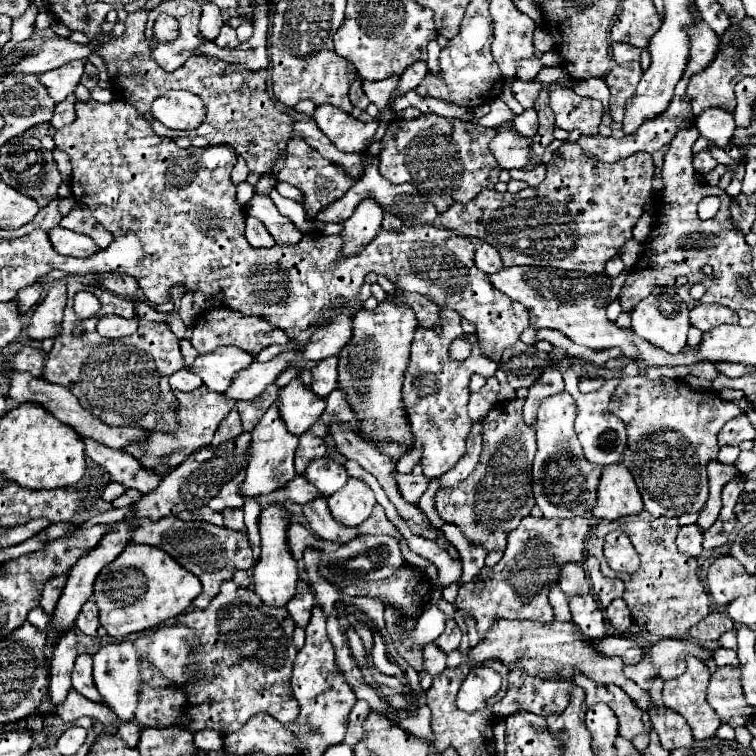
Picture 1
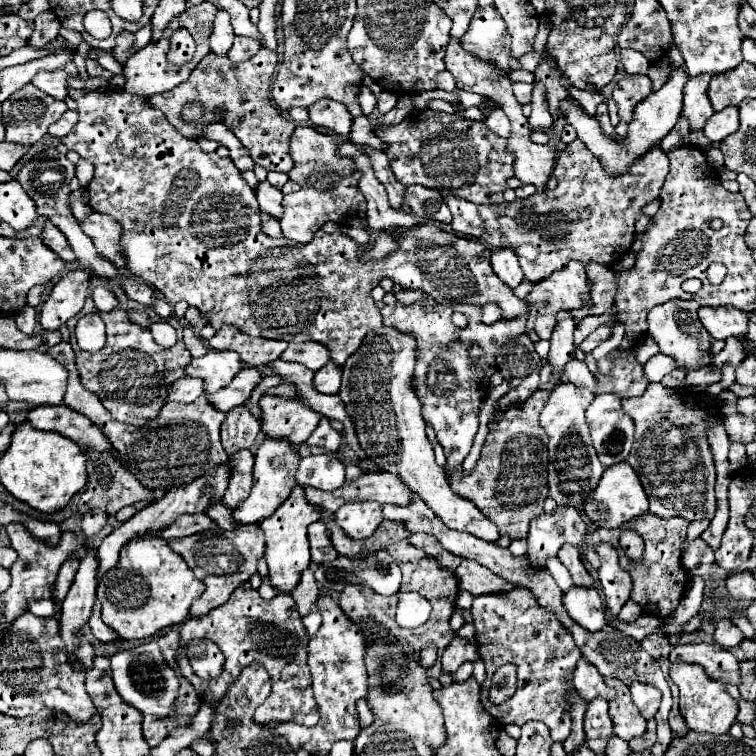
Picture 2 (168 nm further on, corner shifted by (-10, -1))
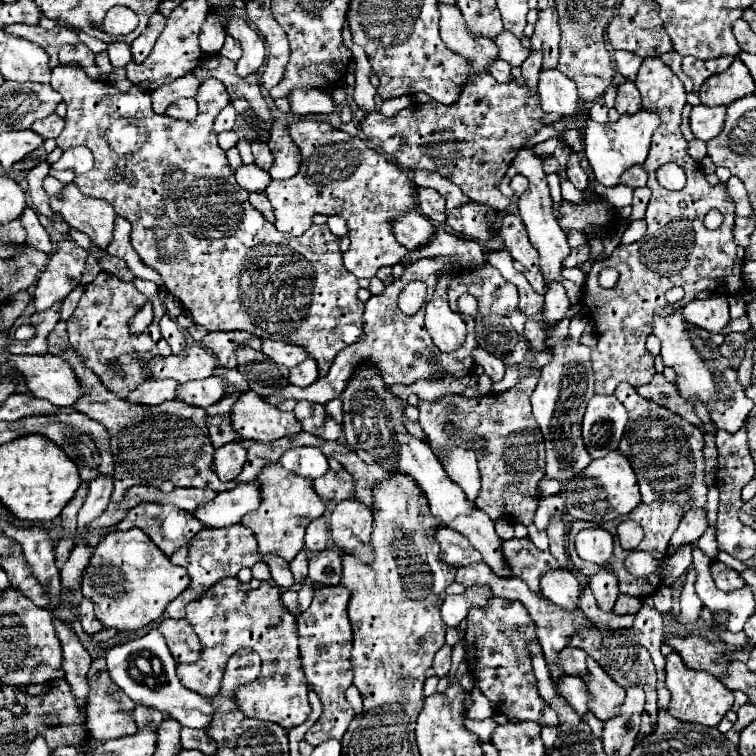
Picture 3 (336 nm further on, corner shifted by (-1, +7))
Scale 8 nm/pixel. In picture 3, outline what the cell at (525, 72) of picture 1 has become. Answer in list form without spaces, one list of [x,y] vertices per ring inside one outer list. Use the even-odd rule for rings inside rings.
[[[504,31],[502,35],[498,35],[498,39],[494,39],[494,43],[498,45],[498,57],[506,63],[510,63],[512,67],[514,65],[522,65],[524,59],[530,55],[530,49],[522,47],[520,39],[510,35],[510,31]]]

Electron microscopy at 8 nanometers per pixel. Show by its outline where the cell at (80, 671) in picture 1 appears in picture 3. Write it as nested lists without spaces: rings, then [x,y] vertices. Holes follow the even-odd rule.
[[[96,657],[90,665],[88,671],[88,707],[86,707],[86,727],[90,731],[90,737],[94,741],[110,741],[110,739],[118,739],[124,735],[134,735],[138,731],[132,713],[134,713],[134,701],[126,699],[126,695],[122,695],[122,691],[118,691],[118,687],[114,687],[114,683],[110,683],[110,677],[106,675],[106,661],[104,657]]]

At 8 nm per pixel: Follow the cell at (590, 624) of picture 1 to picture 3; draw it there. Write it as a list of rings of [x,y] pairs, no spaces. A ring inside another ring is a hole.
[[[556,569],[556,571],[548,571],[546,575],[542,575],[540,589],[542,589],[542,595],[550,599],[554,605],[566,611],[578,609],[582,587],[576,575],[570,573],[568,569]]]

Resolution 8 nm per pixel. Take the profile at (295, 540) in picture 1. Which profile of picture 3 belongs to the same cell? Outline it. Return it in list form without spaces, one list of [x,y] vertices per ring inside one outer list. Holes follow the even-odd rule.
[[[318,517],[306,527],[306,549],[316,553],[326,549],[326,543],[328,543],[328,523],[324,517]]]

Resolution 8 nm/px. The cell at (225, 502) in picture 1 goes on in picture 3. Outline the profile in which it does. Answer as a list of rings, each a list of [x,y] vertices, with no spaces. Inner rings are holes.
[[[238,441],[228,443],[226,447],[214,451],[214,469],[218,471],[218,477],[222,481],[236,481],[244,463],[246,463],[246,449]]]

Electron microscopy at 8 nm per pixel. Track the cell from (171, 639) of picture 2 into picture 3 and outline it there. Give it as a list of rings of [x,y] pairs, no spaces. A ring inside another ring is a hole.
[[[164,619],[158,625],[158,631],[164,635],[168,649],[172,653],[172,657],[176,659],[176,663],[194,663],[200,659],[202,655],[202,645],[198,635],[194,635],[194,631],[190,629],[190,625],[182,619],[174,619],[174,627],[170,629],[170,619]]]

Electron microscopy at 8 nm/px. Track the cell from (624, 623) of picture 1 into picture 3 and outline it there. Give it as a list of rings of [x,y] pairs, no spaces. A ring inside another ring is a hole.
[[[618,595],[618,601],[612,609],[612,613],[616,615],[626,615],[626,613],[638,613],[642,607],[642,601],[638,597],[632,595]]]

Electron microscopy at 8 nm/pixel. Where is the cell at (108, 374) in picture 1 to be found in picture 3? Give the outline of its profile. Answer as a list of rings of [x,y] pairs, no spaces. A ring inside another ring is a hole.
[[[98,273],[98,277],[84,285],[84,293],[78,301],[76,311],[66,321],[70,345],[82,363],[92,369],[108,391],[126,399],[130,391],[134,391],[140,383],[146,381],[146,365],[158,355],[170,355],[170,347],[160,333],[160,317],[164,315],[164,305],[160,297],[154,297],[154,321],[146,327],[144,333],[130,331],[130,319],[142,309],[148,299],[132,285],[122,283],[114,275]]]

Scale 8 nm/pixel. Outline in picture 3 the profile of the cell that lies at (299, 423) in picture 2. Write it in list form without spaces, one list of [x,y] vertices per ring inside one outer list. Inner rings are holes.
[[[252,389],[240,395],[232,407],[232,425],[240,437],[262,443],[300,433],[300,423],[292,411],[280,411]]]

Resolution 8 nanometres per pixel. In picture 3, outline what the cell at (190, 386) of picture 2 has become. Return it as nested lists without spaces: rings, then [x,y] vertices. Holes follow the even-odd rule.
[[[148,379],[142,387],[136,387],[126,401],[142,403],[142,405],[160,405],[168,399],[176,399],[178,381],[174,379]]]

